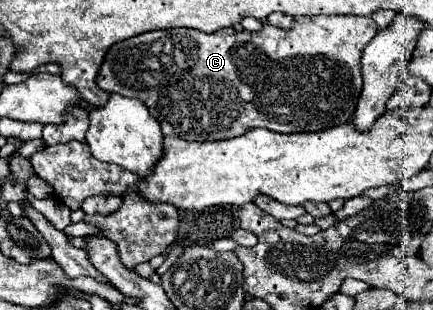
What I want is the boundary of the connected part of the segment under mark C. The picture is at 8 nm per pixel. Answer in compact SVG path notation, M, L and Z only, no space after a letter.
M299 16L293 20L293 26L289 30L277 28L273 24L263 24L259 32L247 32L247 30L235 30L235 28L223 28L219 32L199 32L199 30L189 30L189 28L171 28L171 30L153 30L153 32L143 32L139 36L127 38L119 44L113 44L103 60L103 66L95 78L97 86L105 92L115 92L127 98L137 98L141 100L149 112L157 118L161 124L161 130L165 136L179 136L183 140L225 140L225 138L235 138L245 134L251 128L267 128L273 132L317 132L325 130L331 126L345 124L353 118L357 98L361 94L361 52L367 46L367 42L377 34L377 26L369 16Z

